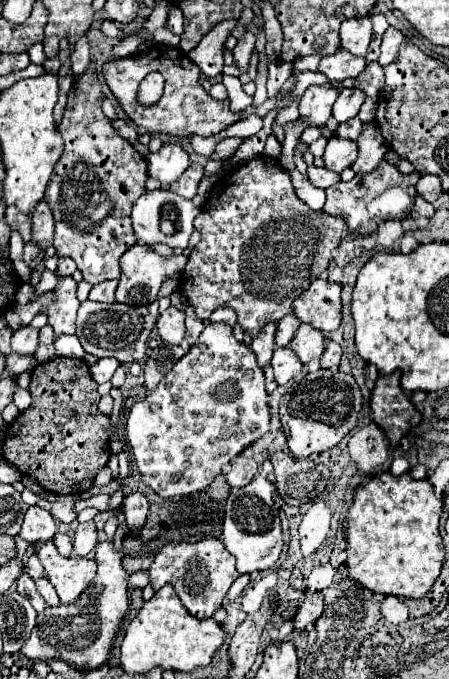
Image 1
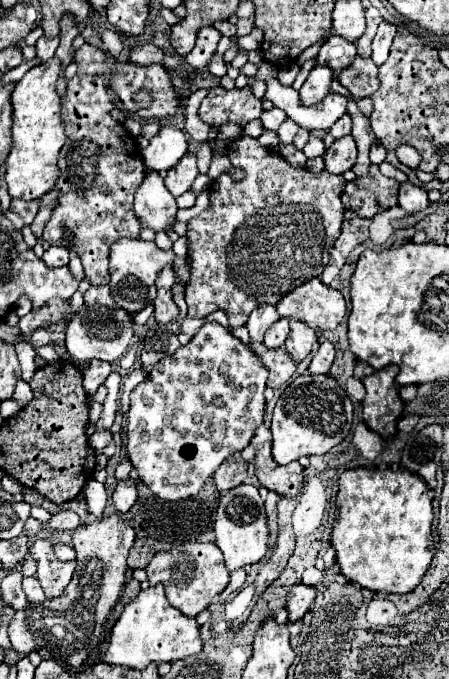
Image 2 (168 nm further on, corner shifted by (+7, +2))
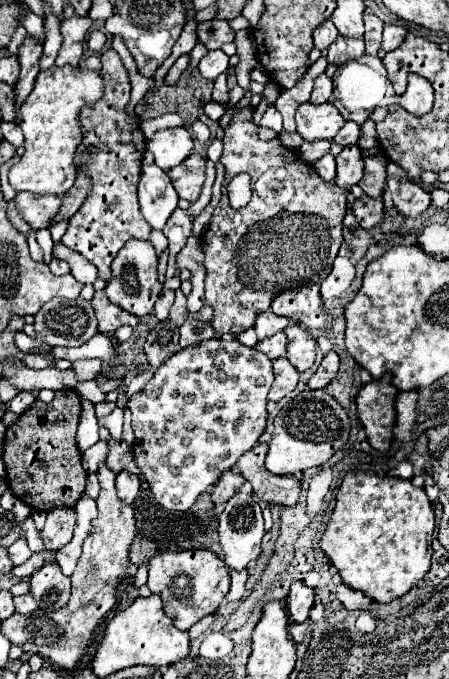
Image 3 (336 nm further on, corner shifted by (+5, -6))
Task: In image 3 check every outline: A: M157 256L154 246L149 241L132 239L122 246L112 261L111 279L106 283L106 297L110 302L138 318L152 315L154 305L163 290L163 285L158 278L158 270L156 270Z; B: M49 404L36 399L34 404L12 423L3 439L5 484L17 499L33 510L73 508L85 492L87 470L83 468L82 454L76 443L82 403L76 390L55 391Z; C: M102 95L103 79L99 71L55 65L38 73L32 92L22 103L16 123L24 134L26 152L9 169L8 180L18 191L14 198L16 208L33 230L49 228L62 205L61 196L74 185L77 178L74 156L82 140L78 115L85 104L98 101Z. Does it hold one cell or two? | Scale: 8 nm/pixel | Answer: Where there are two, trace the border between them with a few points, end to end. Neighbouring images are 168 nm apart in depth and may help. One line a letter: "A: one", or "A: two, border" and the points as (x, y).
A: one
B: one
C: two, border (18, 192), (26, 190), (37, 194), (51, 193), (60, 197)

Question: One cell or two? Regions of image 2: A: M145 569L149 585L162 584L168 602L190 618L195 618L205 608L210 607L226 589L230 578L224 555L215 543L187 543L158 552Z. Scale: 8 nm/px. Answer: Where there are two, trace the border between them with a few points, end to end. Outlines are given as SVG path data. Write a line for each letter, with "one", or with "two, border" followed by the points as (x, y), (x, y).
A: one

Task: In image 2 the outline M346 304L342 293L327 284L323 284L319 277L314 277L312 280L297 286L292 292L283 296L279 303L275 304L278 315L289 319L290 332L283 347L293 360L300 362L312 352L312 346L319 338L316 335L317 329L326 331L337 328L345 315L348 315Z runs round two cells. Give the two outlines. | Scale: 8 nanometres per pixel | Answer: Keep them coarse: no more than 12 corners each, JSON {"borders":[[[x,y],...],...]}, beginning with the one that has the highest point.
{"borders":[[[314,277],[275,304],[278,315],[335,330],[340,291]],[[289,319],[283,347],[300,362],[319,337],[305,322]]]}

